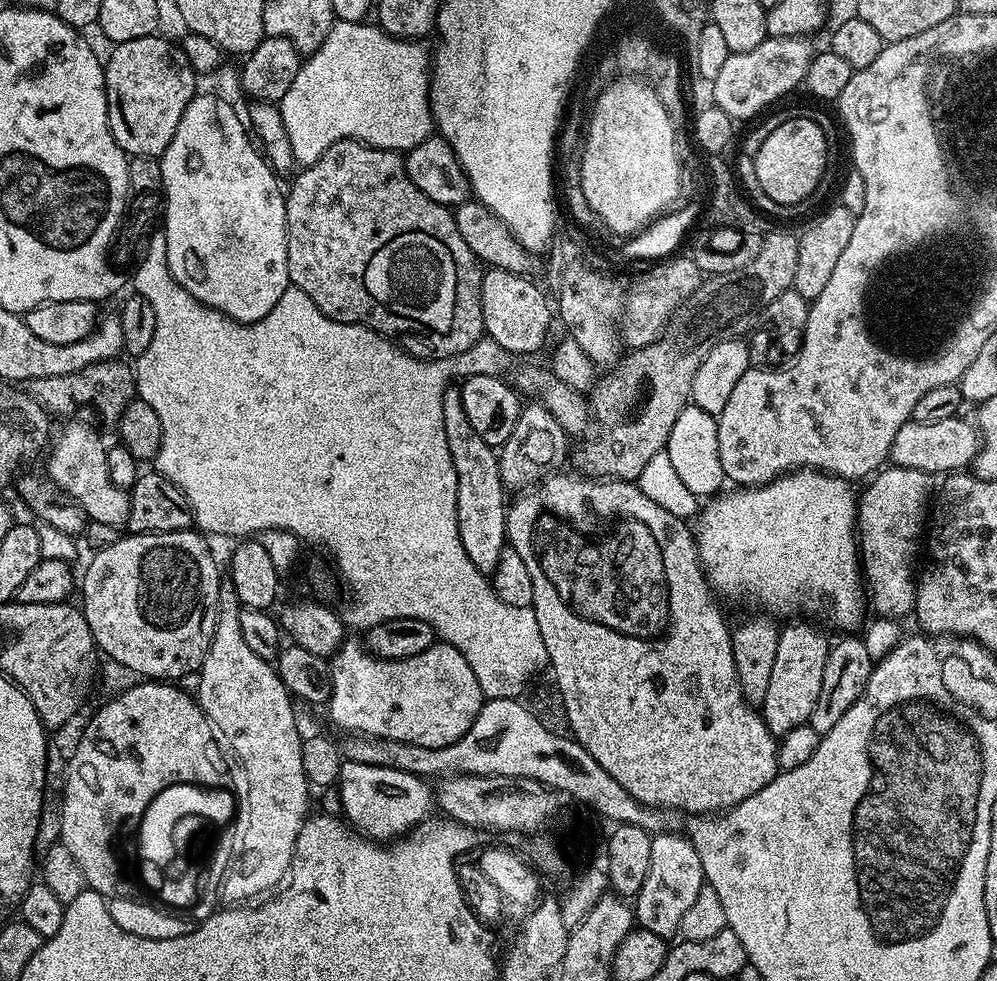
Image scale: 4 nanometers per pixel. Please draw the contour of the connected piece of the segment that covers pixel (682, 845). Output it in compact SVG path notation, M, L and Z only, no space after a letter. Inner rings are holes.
M676 832L653 835L650 870L646 870L646 878L634 897L635 923L650 930L650 934L665 938L672 938L672 935L675 937L682 926L682 917L686 915L686 910L690 910L690 906L698 898L698 890L705 887L706 870L702 866L702 858L698 858L698 850L694 850L687 835Z

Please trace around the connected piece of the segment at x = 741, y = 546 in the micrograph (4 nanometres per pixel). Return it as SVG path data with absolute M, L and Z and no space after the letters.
M798 468L768 484L756 488L736 486L731 489L733 492L724 490L709 499L709 504L705 508L703 505L699 513L700 529L697 527L694 535L700 564L713 593L732 600L757 600L764 607L761 609L777 617L792 618L795 612L809 612L829 620L844 634L851 633L851 628L859 629L866 620L866 585L858 551L858 492L852 488L855 488L853 481L843 480L841 476L831 476L815 468Z

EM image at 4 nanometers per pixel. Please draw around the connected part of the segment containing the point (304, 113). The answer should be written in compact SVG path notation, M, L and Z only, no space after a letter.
M336 20L322 46L301 63L294 82L290 82L290 90L278 101L297 165L318 162L324 151L339 140L361 140L375 148L391 148L404 154L433 135L432 111L428 105L430 52L422 45L414 40L397 40L372 22L355 24Z

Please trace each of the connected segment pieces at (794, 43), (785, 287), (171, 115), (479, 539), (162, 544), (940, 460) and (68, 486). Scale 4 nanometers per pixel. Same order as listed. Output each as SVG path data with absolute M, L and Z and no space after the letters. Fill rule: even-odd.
M769 36L758 46L754 46L754 50L729 54L722 70L718 70L718 78L710 81L711 103L736 122L758 115L767 104L782 99L787 92L803 85L804 75L814 55L812 42L803 36Z
M769 231L764 236L764 244L758 250L758 256L746 262L742 270L733 272L717 272L701 279L698 290L690 294L672 311L668 327L661 336L648 346L631 349L621 355L615 366L608 372L590 392L590 407L593 421L600 423L600 433L593 440L585 439L576 453L573 451L571 467L577 473L593 478L611 478L613 480L639 481L646 462L654 458L654 454L665 451L668 447L670 430L674 430L674 422L678 414L690 403L694 374L698 374L698 366L702 366L702 358L714 350L714 346L723 340L740 338L751 329L756 315L761 312L778 294L789 291L794 285L794 274L798 270L798 236L792 232Z
M160 34L146 38L134 38L111 49L108 60L103 61L104 89L108 103L108 125L112 137L129 157L164 155L166 146L182 122L182 110L186 110L193 96L197 95L198 74L190 66L183 47L163 40Z
M449 386L444 391L442 430L446 430L446 446L450 446L454 474L458 474L458 538L462 538L462 550L466 550L470 562L474 562L480 572L491 574L508 539L506 489L500 477L497 449L482 442L474 426L470 426L466 410L462 410L459 387Z
M185 530L183 532L142 532L139 534L124 534L114 546L106 546L95 553L96 556L88 564L84 572L84 604L82 611L86 618L86 626L90 626L90 634L94 638L97 649L104 652L116 664L137 672L137 677L147 678L152 682L176 682L179 676L188 676L199 673L200 663L204 661L206 650L214 638L214 622L218 610L218 586L222 569L216 565L212 552L208 549L205 537L196 530Z
M959 415L954 418L946 418L943 422L918 422L908 420L898 430L894 437L894 446L890 446L890 460L897 468L909 468L910 470L922 470L929 474L951 474L957 470L964 470L976 459L980 449L980 434L971 419L963 420Z
M68 422L64 433L51 445L48 456L47 479L51 480L69 501L80 505L88 520L120 528L127 525L130 512L128 492L115 485L107 469L105 442L100 441L97 429L88 422ZM84 423L84 424L76 424ZM68 495L68 496L66 496Z

